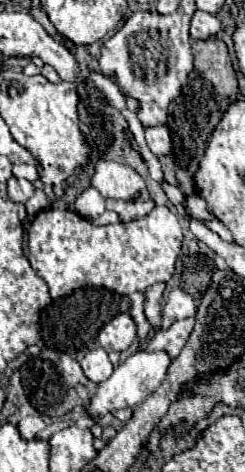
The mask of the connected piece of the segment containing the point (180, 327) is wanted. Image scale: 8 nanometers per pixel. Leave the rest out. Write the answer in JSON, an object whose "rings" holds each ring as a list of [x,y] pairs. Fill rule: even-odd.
{"rings":[[[186,318],[186,320],[176,320],[170,328],[160,328],[156,330],[156,334],[148,340],[146,344],[146,352],[166,352],[170,358],[176,358],[180,354],[180,350],[184,348],[190,332],[194,328],[194,318]]]}

